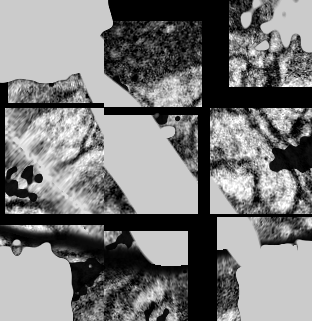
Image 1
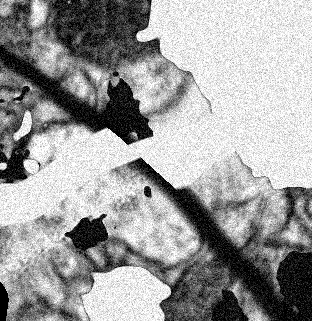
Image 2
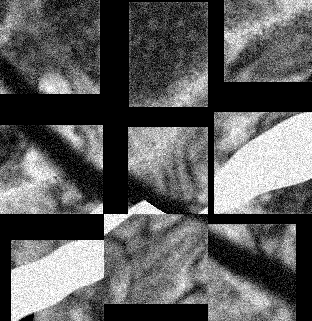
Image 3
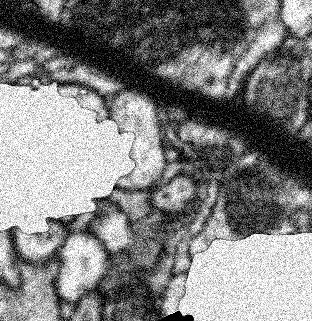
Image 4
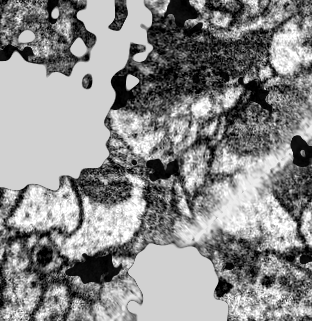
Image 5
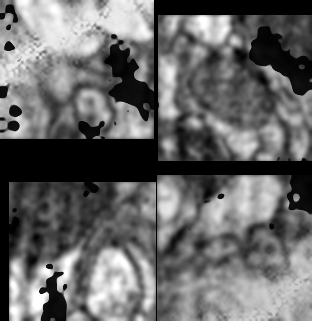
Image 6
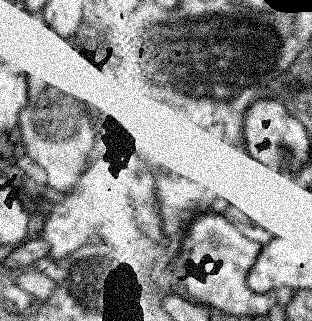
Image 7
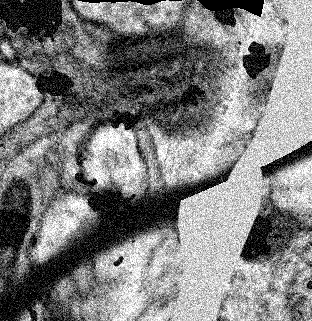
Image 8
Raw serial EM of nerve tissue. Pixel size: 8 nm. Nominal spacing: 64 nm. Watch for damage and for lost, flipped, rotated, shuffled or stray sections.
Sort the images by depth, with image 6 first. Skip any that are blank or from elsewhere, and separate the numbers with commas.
6, 5, 8, 3, 7, 4, 1, 2

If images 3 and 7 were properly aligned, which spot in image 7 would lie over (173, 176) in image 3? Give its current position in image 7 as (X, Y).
(153, 217)

